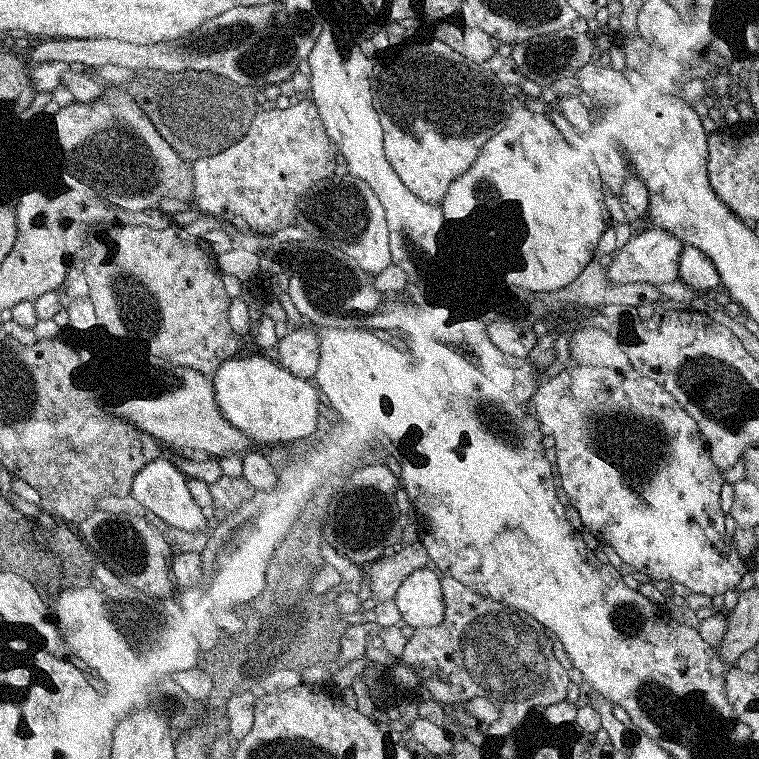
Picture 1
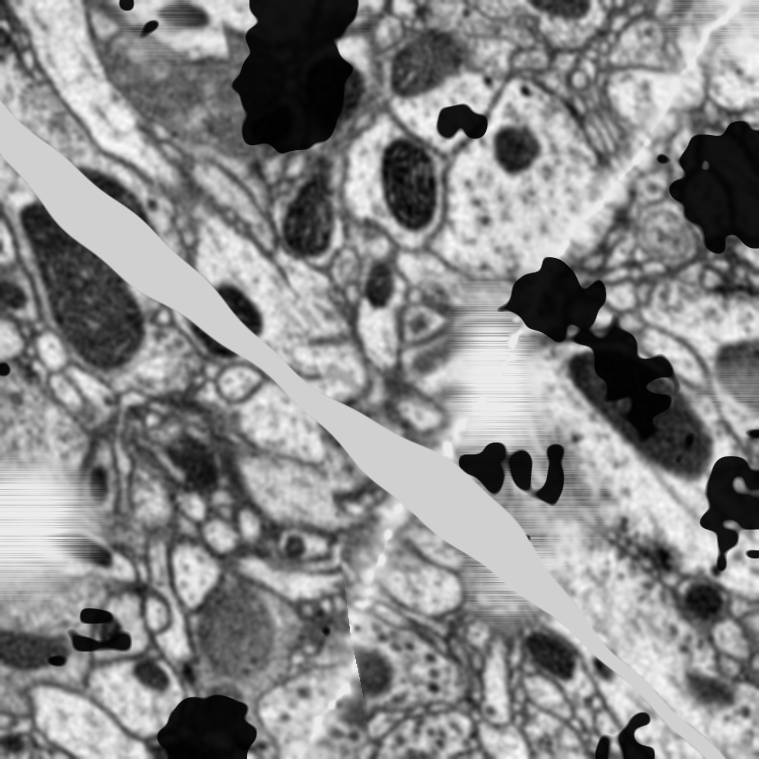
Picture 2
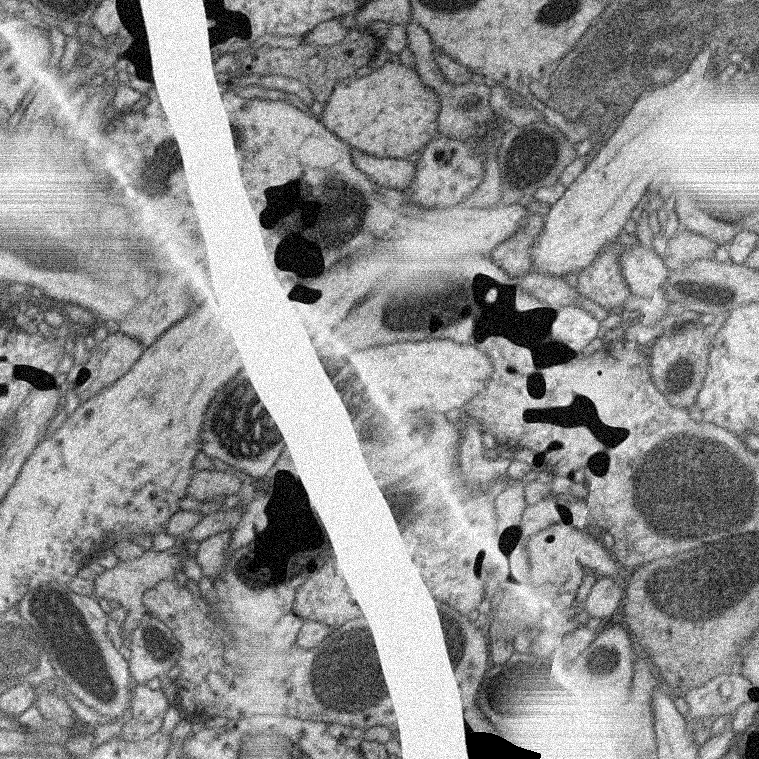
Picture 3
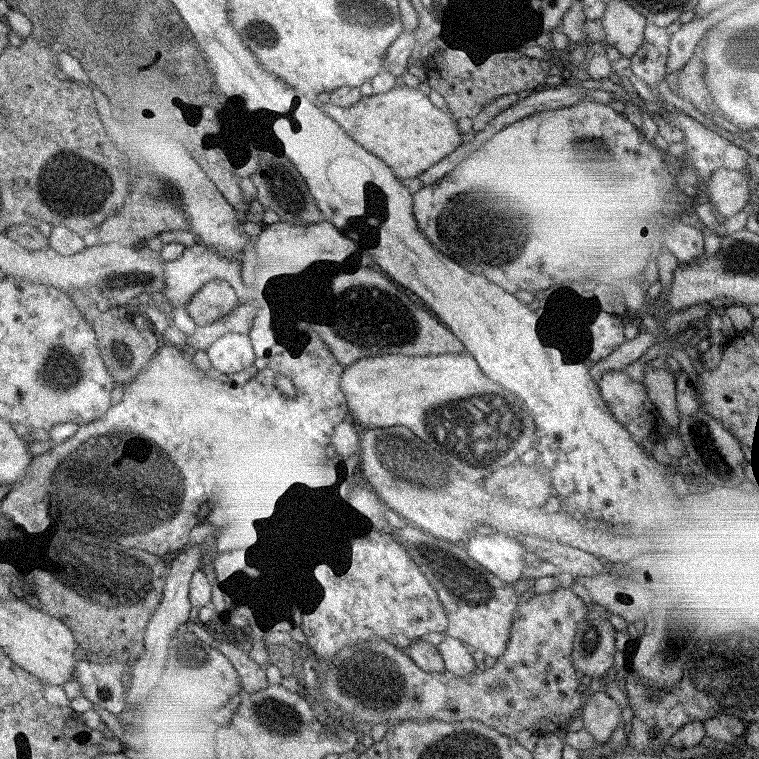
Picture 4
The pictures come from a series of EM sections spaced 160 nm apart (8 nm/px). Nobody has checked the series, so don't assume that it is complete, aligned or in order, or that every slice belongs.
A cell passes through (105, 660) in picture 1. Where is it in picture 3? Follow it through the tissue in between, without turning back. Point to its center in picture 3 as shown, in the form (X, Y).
(598, 680)

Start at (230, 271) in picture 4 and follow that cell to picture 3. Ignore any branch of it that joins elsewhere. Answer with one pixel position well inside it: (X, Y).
(647, 275)

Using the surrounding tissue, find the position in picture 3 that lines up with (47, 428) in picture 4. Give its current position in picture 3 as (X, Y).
(757, 436)

